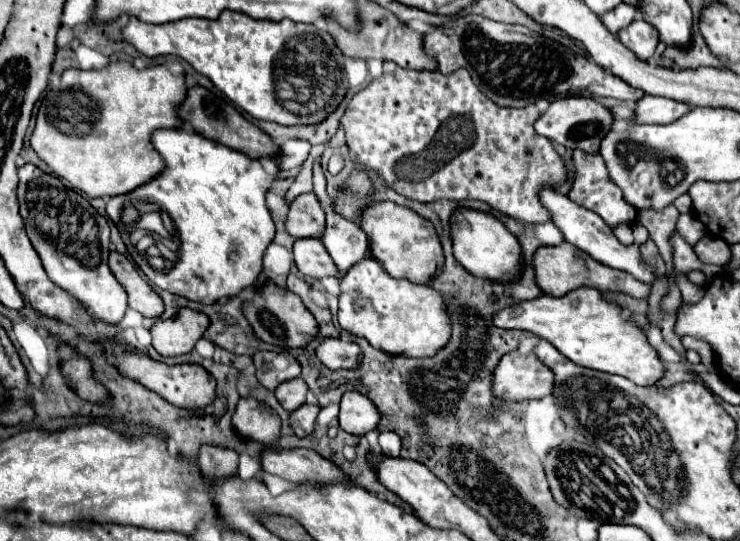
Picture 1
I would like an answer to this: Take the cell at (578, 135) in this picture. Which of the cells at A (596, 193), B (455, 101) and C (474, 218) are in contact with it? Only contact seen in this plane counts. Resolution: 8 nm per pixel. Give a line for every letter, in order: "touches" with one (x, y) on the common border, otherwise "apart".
A: touches (585, 151)
B: touches (539, 133)
C: apart

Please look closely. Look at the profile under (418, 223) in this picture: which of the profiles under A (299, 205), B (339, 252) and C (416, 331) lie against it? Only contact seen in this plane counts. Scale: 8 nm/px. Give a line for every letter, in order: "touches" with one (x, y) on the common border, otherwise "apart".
A: apart
B: touches (367, 238)
C: touches (394, 276)

